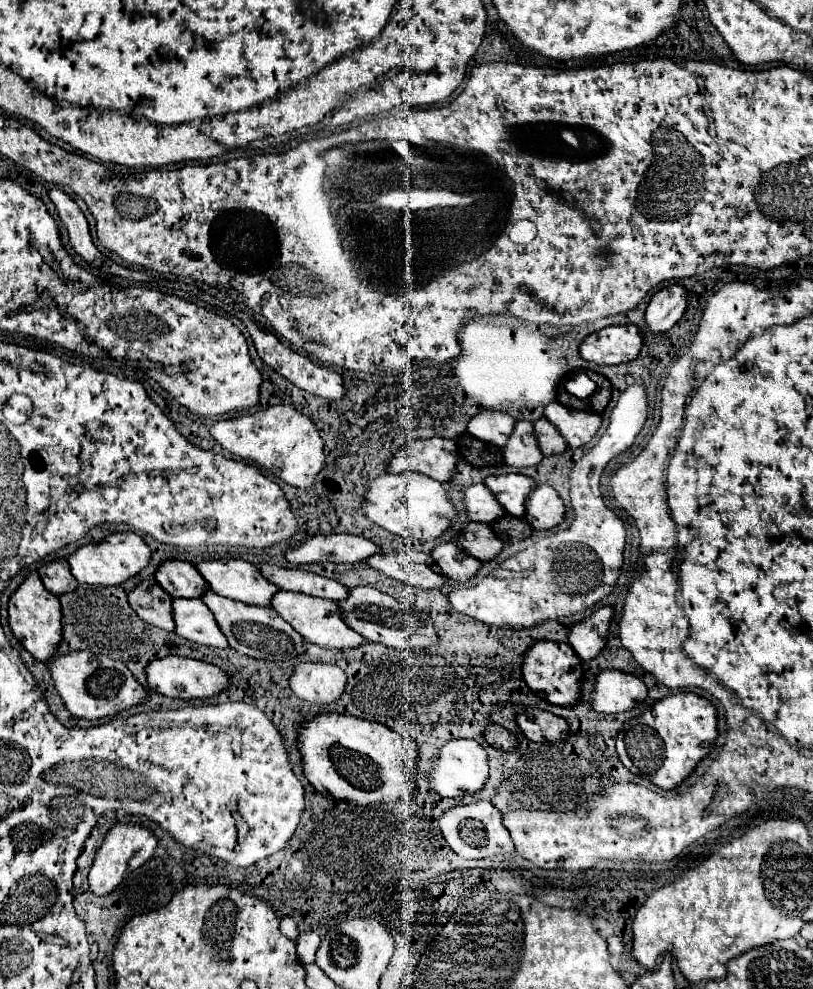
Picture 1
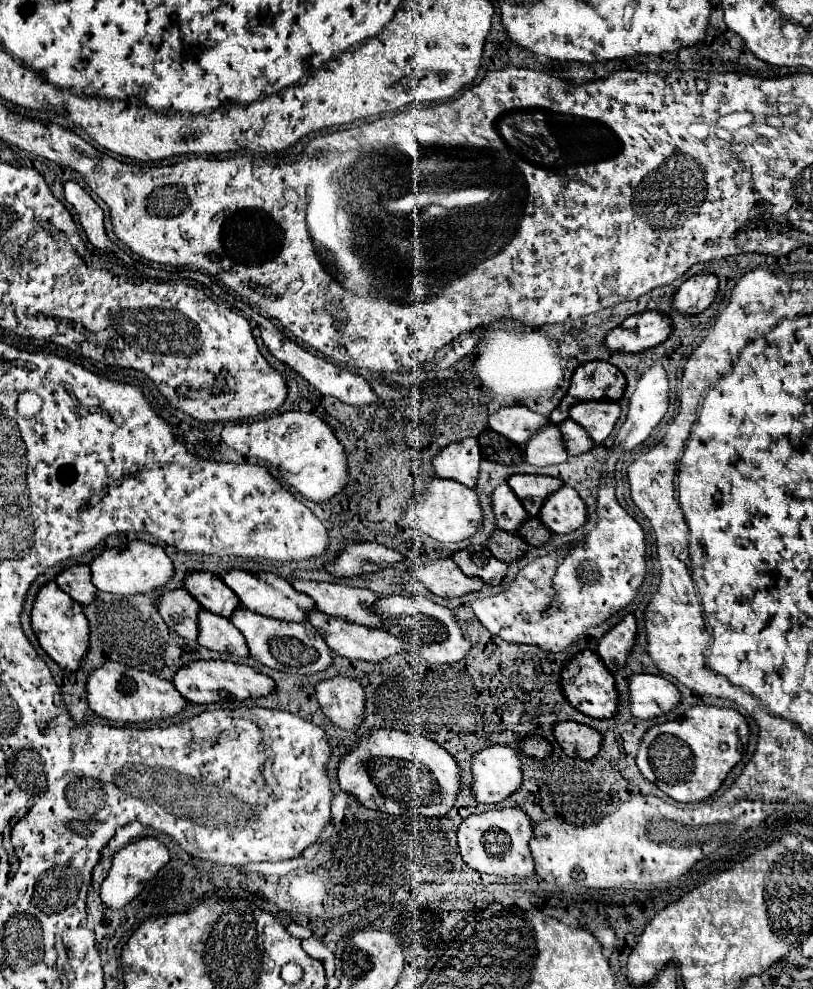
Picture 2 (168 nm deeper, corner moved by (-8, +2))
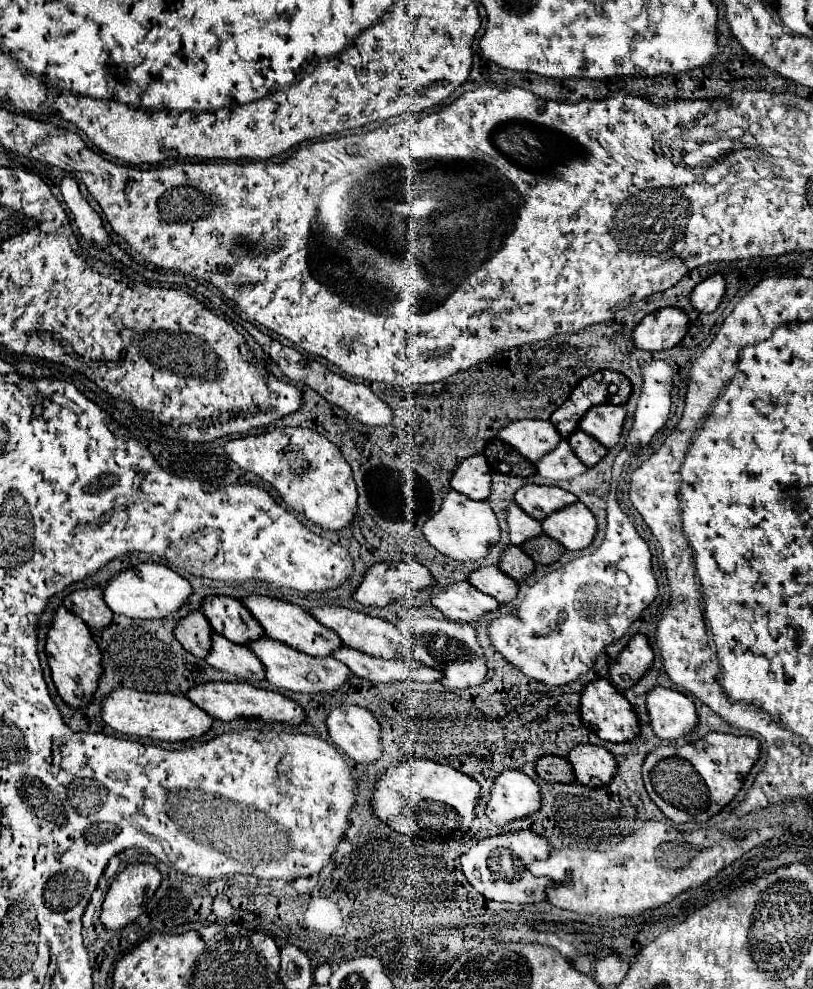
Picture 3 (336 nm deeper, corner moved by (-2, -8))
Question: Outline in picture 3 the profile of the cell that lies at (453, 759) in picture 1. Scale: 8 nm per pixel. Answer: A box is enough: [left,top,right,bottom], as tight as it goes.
[487,771,541,827]

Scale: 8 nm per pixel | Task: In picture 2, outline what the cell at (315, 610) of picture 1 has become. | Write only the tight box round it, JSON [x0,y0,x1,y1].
[307,609,407,661]

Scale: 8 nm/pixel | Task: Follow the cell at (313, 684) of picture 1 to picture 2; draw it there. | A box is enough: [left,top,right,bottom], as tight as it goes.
[315,677,363,729]

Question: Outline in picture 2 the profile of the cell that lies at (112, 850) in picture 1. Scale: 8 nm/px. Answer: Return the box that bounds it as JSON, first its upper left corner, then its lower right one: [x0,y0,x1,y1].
[101,837,169,909]

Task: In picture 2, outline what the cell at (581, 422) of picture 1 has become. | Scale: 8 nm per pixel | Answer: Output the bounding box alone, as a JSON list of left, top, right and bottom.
[569,401,619,443]

